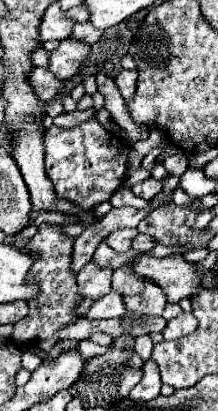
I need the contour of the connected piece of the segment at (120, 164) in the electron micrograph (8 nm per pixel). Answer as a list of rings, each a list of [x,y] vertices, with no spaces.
[[[90,119],[72,129],[50,127],[46,131],[46,173],[54,183],[56,195],[68,199],[84,209],[94,209],[98,203],[108,201],[122,185],[128,171],[130,143],[106,131],[96,119]]]

